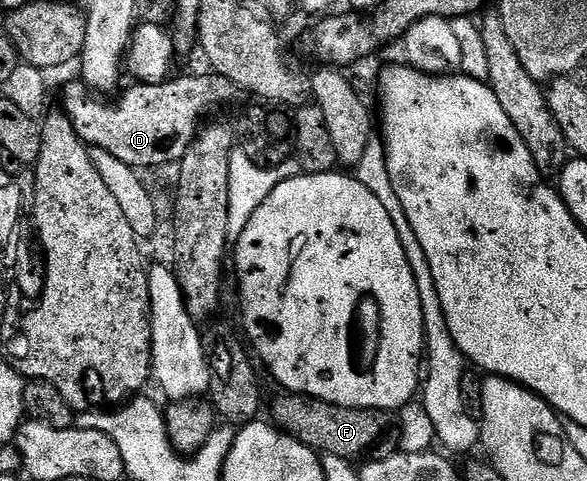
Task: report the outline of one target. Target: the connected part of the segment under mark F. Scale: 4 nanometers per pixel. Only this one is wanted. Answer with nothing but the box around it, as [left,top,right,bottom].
[268,393,402,465]

